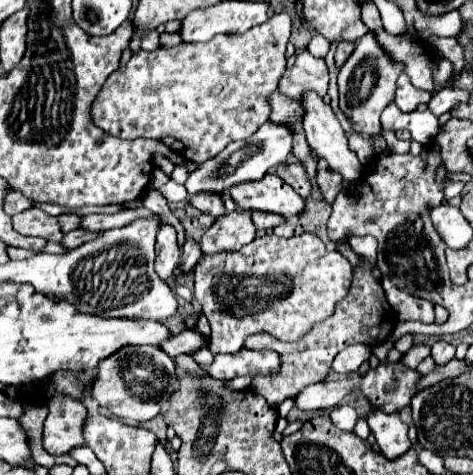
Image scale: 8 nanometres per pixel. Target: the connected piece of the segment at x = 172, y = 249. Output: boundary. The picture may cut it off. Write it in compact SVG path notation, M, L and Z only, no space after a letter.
M162 226L156 240L156 274L162 280L168 280L168 276L174 276L178 260L180 260L180 246L176 230L172 226Z

